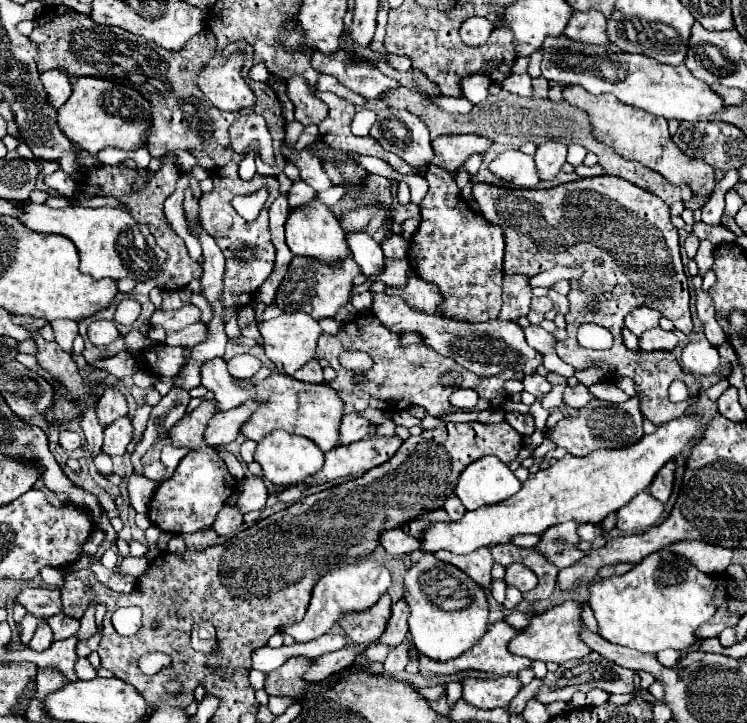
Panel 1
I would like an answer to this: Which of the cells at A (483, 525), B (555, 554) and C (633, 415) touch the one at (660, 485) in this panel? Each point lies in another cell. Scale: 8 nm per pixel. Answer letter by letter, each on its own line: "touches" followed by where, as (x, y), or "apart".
A: touches (659, 471)
B: apart
C: apart

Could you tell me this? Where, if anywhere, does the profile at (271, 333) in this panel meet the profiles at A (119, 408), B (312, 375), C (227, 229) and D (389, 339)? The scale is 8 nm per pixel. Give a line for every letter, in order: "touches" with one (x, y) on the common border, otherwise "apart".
A: apart
B: touches (303, 365)
C: apart
D: touches (316, 343)

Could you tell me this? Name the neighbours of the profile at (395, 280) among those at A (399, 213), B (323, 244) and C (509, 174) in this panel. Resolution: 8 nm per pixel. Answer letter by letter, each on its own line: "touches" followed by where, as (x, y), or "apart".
A: apart
B: apart
C: apart

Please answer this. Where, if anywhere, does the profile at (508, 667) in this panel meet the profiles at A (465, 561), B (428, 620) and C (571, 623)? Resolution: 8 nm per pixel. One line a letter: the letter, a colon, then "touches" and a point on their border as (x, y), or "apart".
A: apart
B: touches (459, 655)
C: touches (515, 653)

